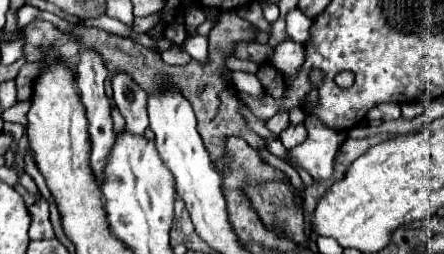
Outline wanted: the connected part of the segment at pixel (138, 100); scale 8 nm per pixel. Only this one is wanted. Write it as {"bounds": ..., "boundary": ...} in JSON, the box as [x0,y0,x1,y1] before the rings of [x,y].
{"bounds":[113,73,147,135],"boundary":[[[125,73],[113,75],[113,99],[125,119],[125,129],[133,135],[145,133],[147,119],[147,93],[129,79]]]}

